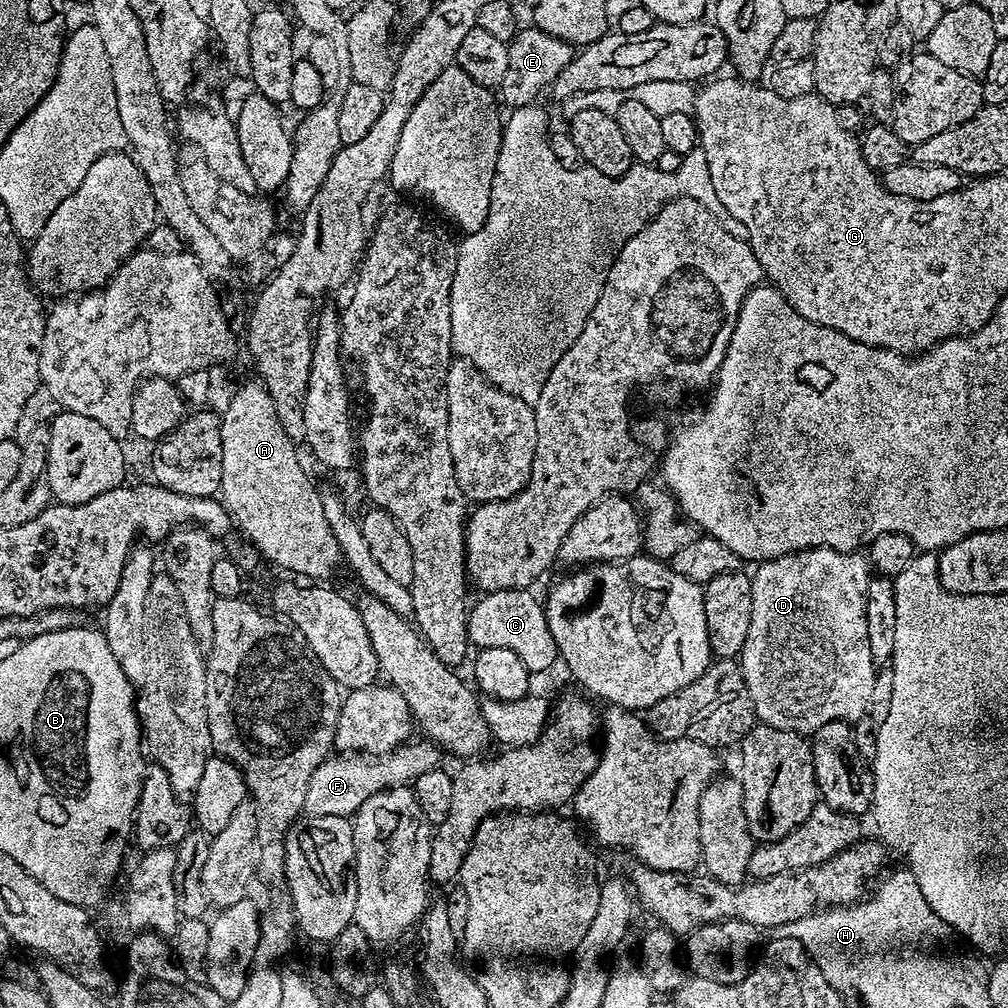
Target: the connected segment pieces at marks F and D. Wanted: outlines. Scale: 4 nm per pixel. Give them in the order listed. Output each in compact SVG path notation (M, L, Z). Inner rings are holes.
M427 747L420 748L417 752L410 753L405 760L396 760L393 764L384 764L388 762L381 762L363 754L336 754L331 758L325 758L314 770L308 783L307 811L317 816L355 817L357 810L368 798L395 785L399 781L396 780L399 776L408 775L409 778L415 778L422 772L435 769L438 764L437 749Z
M809 548L806 552L791 552L788 556L779 556L777 560L766 560L759 565L757 572L751 573L752 578L752 609L750 610L750 630L746 634L746 642L742 646L738 657L740 663L739 677L742 679L748 701L756 713L756 719L761 724L768 724L771 728L796 732L805 738L811 737L826 722L842 722L855 725L855 720L865 719L867 702L874 688L877 675L876 668L870 656L870 643L866 634L866 606L865 593L870 581L868 561L859 551L835 552L833 548Z

